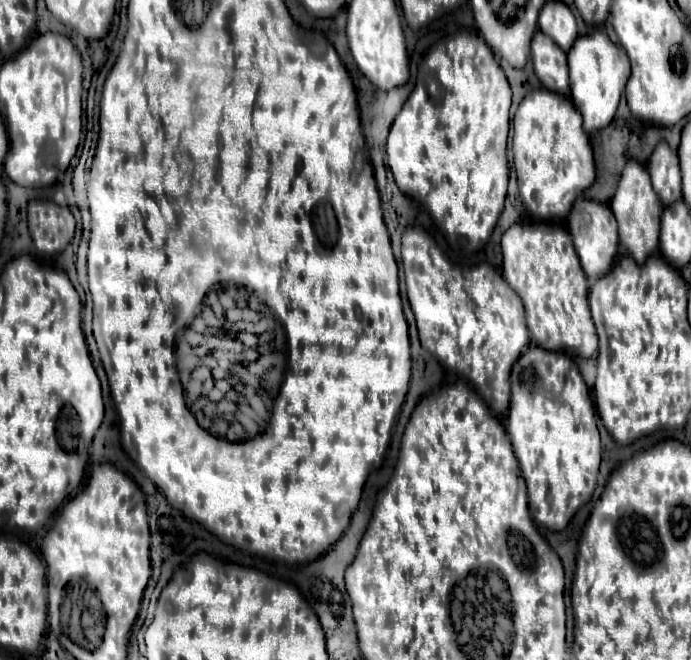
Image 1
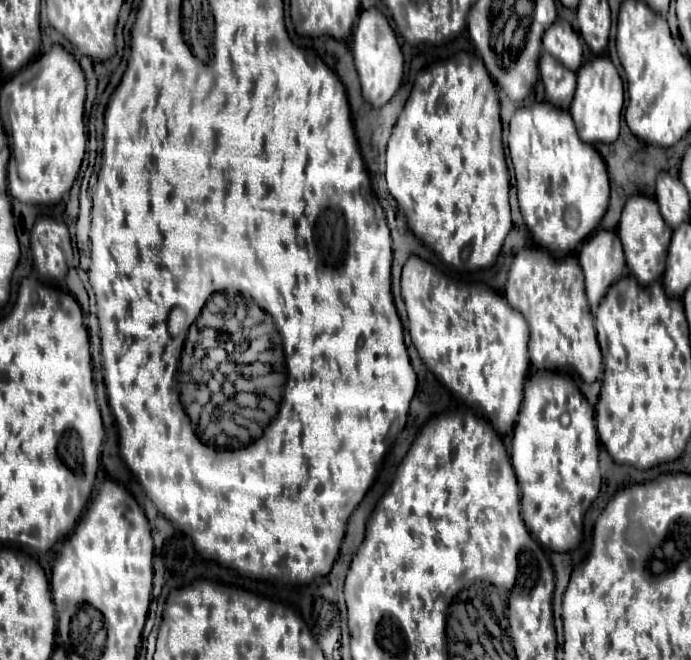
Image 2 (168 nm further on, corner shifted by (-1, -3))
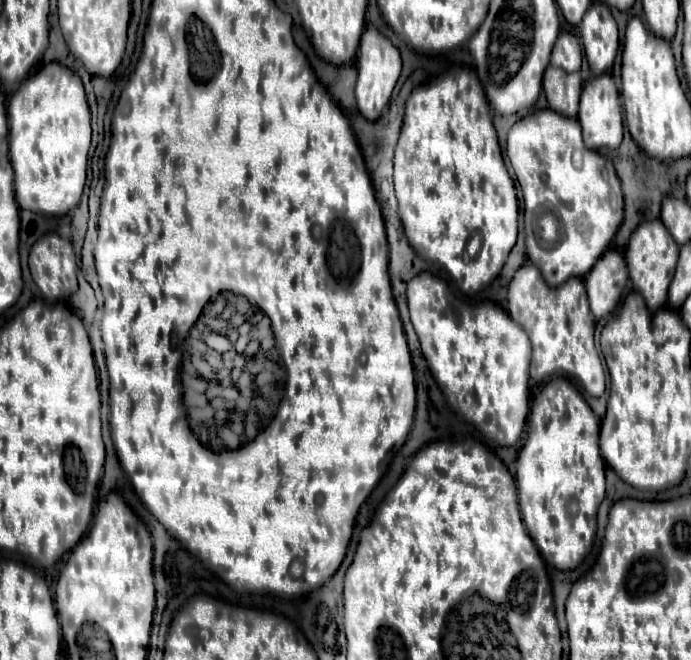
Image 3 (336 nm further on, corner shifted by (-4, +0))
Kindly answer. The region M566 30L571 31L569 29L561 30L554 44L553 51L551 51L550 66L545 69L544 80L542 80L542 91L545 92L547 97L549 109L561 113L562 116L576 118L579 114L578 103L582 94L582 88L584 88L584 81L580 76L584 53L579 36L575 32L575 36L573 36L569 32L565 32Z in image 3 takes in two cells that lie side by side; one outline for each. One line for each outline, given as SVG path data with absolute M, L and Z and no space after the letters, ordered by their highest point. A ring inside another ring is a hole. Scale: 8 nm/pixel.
M563 29L557 37L553 51L551 51L550 65L561 68L565 72L580 73L581 62L584 57L581 41L575 32L575 36L573 36L573 34L565 32L566 30L571 31Z
M548 66L542 80L542 91L547 97L549 109L561 113L562 116L576 118L579 114L578 103L584 88L580 73L570 73Z

